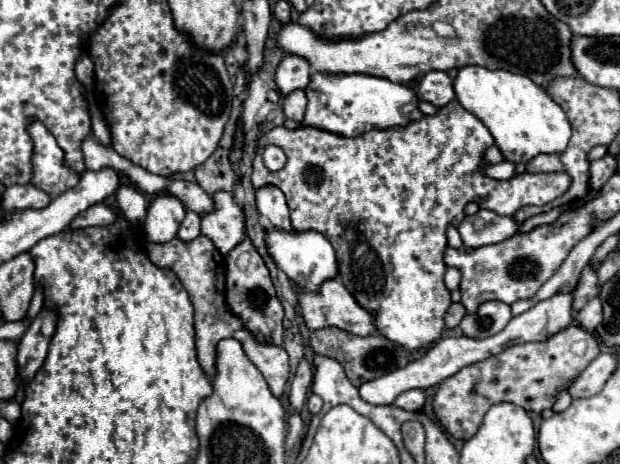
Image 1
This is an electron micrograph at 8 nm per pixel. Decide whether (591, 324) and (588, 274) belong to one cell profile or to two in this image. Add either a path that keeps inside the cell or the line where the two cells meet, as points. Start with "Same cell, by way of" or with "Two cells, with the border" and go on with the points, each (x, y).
Two cells, with the border (574, 312), (578, 312), (590, 299), (599, 294)

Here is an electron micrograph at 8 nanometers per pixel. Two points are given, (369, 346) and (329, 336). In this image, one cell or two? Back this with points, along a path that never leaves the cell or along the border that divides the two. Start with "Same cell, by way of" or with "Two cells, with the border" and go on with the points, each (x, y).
Same cell, by way of (348, 347)

